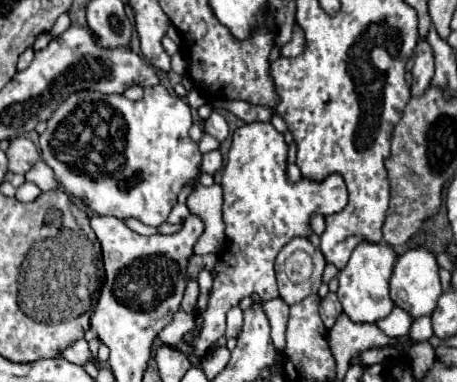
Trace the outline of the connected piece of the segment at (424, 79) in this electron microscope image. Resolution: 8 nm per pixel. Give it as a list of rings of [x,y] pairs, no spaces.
[[[419,41],[421,53],[415,57],[415,65],[411,69],[413,83],[411,83],[411,97],[421,97],[429,87],[433,79],[433,55],[427,41]]]

